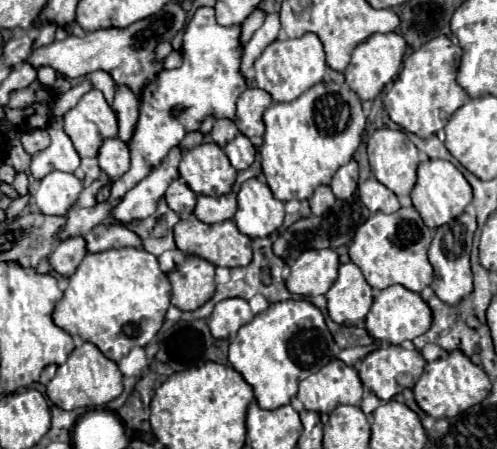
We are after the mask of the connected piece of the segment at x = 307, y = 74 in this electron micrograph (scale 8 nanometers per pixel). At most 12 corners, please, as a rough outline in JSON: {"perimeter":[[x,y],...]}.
{"perimeter":[[314,33],[272,41],[254,63],[256,87],[288,103],[320,83]]}

